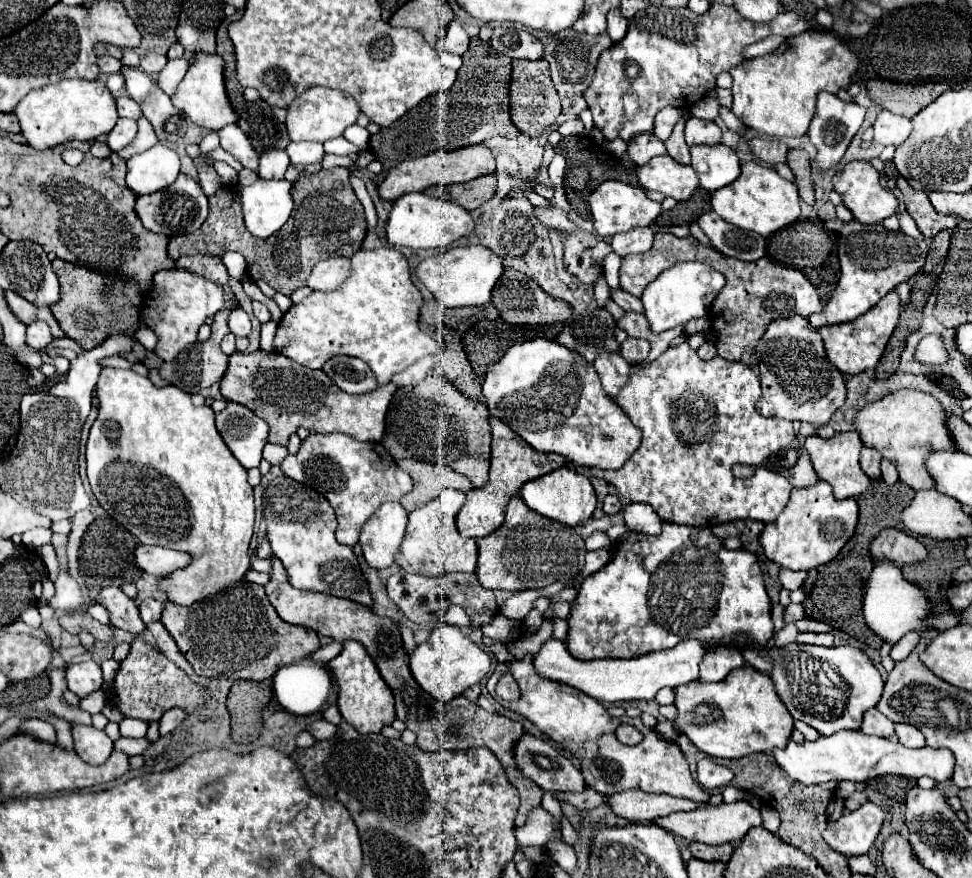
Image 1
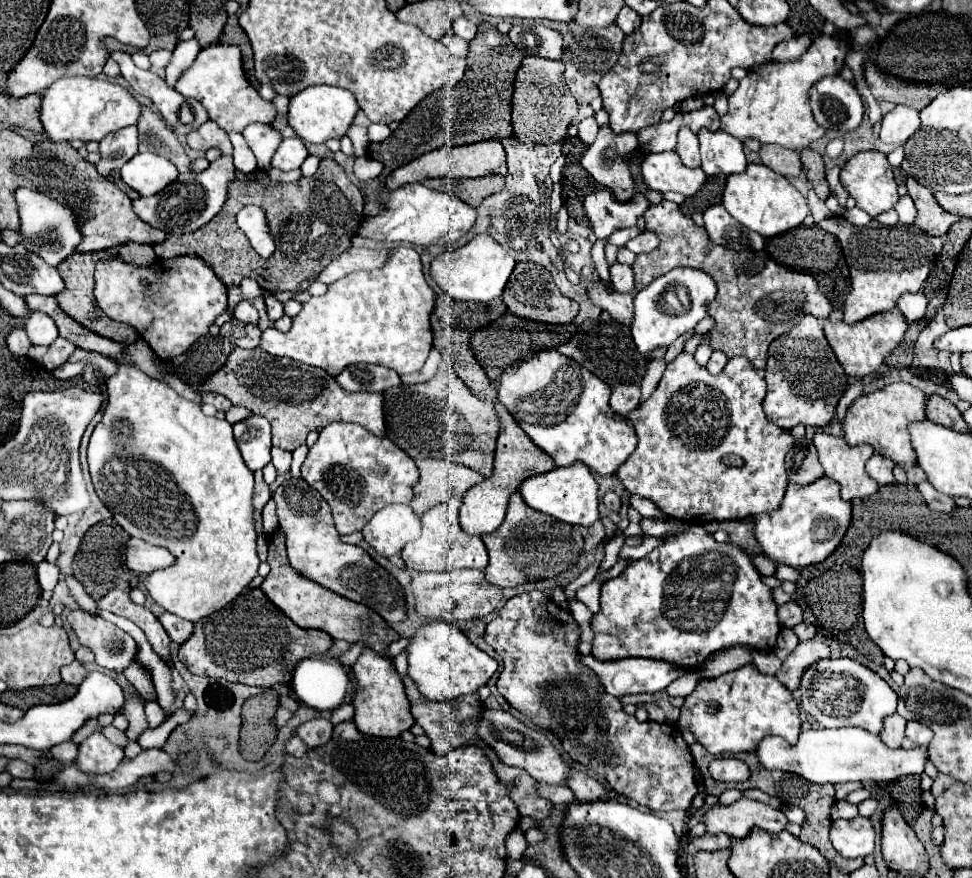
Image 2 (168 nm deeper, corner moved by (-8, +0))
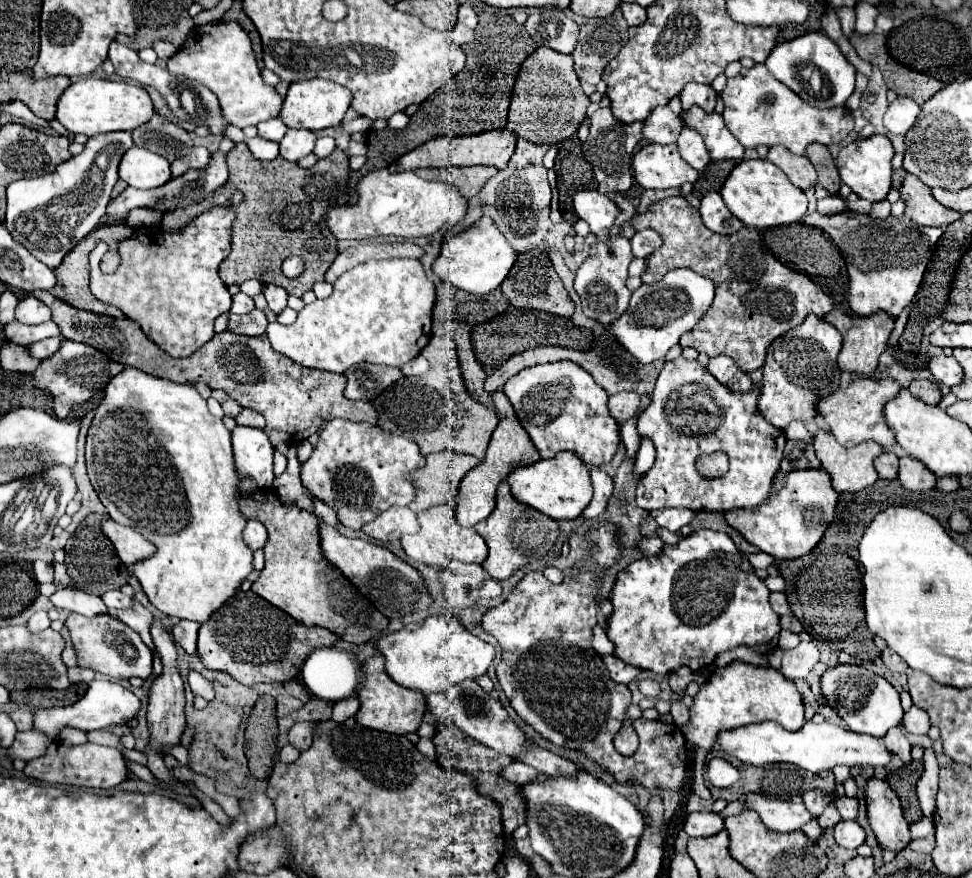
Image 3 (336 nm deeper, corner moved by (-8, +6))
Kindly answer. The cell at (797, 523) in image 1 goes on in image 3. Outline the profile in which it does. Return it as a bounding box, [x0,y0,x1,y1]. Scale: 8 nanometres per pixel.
[726,469,838,559]

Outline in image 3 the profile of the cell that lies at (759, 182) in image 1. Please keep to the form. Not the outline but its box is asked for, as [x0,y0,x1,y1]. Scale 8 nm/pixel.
[720,159,808,229]

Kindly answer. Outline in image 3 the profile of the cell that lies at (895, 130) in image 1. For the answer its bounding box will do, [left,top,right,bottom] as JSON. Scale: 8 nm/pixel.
[884,97,918,135]

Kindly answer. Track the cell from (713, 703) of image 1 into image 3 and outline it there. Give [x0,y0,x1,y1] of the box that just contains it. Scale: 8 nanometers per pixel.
[682,661,806,751]

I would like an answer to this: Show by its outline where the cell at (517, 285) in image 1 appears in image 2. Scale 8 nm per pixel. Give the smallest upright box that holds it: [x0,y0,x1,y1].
[502,263,578,323]

